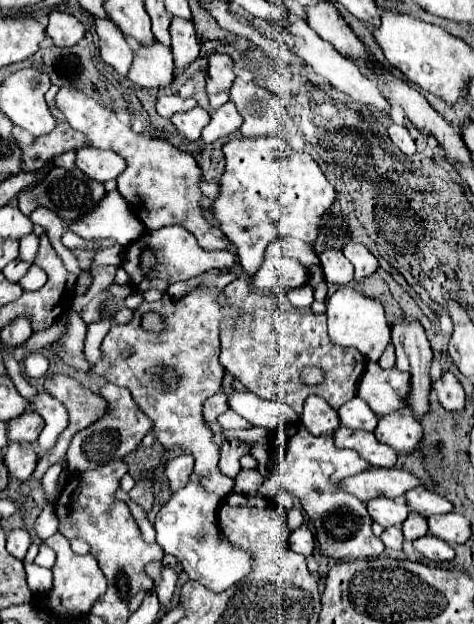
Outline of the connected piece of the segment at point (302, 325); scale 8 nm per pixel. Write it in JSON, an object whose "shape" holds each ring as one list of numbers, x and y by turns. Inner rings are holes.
{"shape":[[242,278,226,286,218,302,242,310,236,320,224,318,220,322,220,364,250,392,264,400,282,400,296,412,302,412,302,404,310,392,326,398,334,410,356,396,356,386,368,360,358,350,336,346,330,340,326,314,314,314,310,308,296,308,288,302,284,290,260,292],[314,364,326,370,326,382,316,388,298,386,298,374]]}

